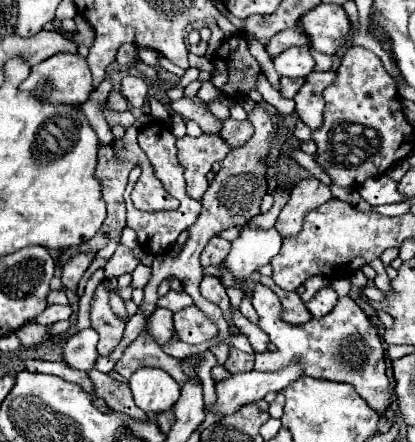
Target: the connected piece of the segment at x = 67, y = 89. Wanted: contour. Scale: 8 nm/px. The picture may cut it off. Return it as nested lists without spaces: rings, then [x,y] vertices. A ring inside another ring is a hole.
[[[56,54],[48,60],[32,66],[30,76],[20,84],[20,88],[36,94],[44,102],[84,104],[92,92],[92,76],[90,76],[86,58],[82,58],[80,54]]]

